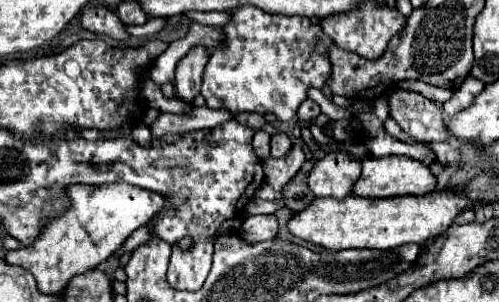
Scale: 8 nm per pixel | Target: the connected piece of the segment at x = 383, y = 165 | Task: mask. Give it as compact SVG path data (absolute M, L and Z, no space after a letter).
M402 155L366 157L362 161L362 175L354 183L352 195L356 197L396 197L396 195L426 195L436 189L436 177L426 165Z

